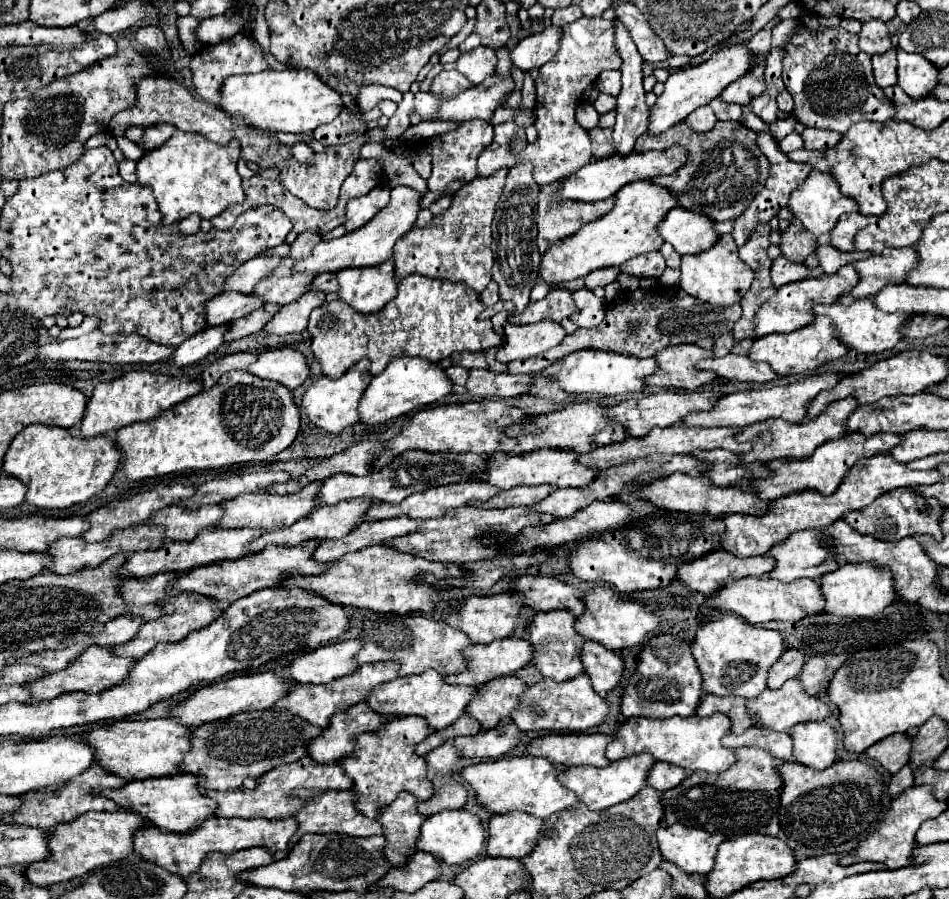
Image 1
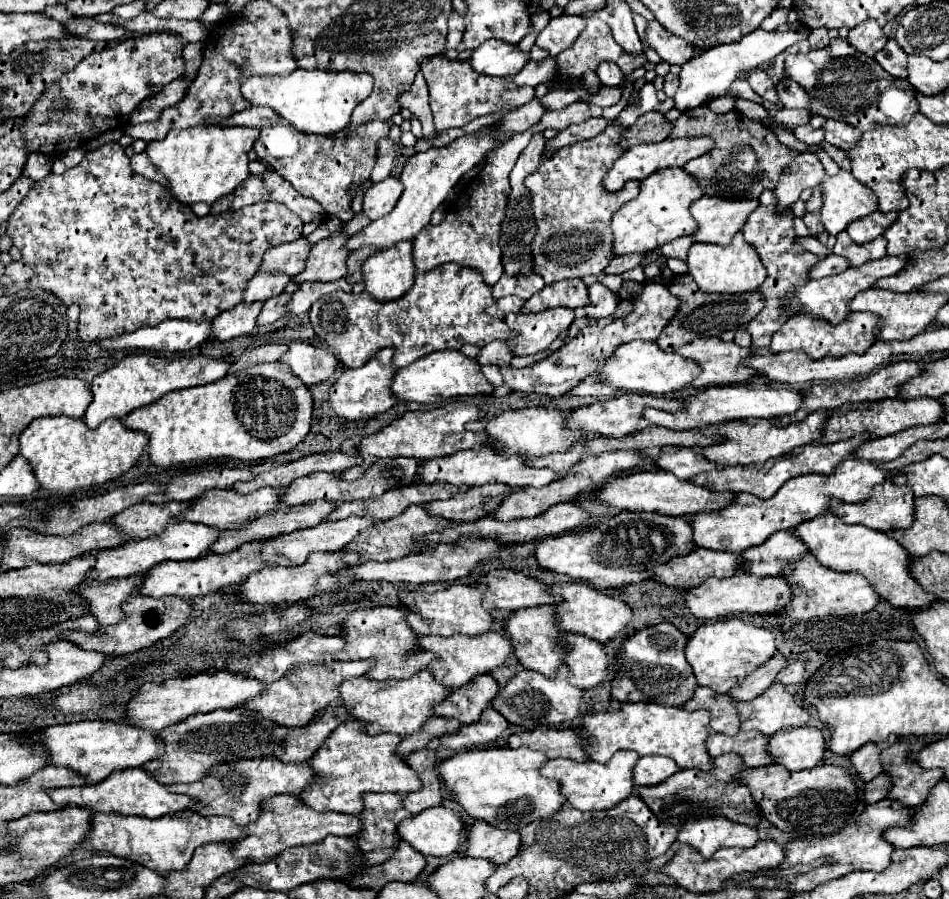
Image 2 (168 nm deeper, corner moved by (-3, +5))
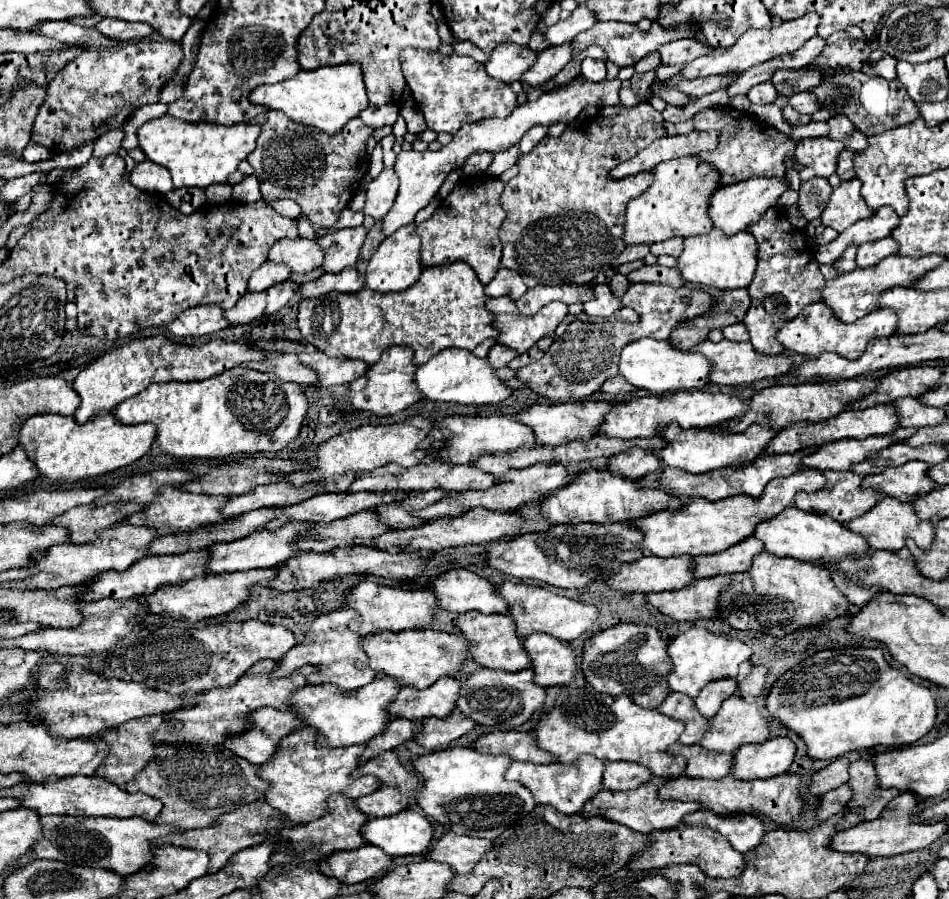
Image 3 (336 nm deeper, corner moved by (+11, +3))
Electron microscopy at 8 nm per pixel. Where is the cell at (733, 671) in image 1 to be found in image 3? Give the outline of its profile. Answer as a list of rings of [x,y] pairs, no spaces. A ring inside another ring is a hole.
[[[693,627],[669,643],[669,657],[673,661],[673,671],[667,677],[669,689],[695,697],[711,681],[725,679],[725,677],[737,677],[739,663],[747,661],[751,657],[751,653],[753,653],[753,649],[739,639],[727,639],[723,635],[715,635],[707,629]]]

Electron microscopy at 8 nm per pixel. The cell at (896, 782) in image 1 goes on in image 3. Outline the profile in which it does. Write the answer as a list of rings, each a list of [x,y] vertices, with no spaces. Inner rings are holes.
[[[843,785],[843,787],[839,787],[839,789],[829,791],[827,795],[823,795],[821,809],[819,809],[817,817],[819,817],[819,819],[829,819],[831,815],[835,815],[835,813],[839,813],[839,811],[845,811],[851,797],[853,797],[853,793],[851,793],[851,787],[849,787],[849,785]]]

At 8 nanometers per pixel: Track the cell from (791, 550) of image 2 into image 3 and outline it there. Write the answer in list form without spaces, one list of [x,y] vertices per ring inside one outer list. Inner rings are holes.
[[[749,537],[729,551],[721,551],[715,555],[701,555],[695,561],[695,575],[701,577],[715,577],[715,575],[731,575],[739,571],[747,571],[753,565],[753,557],[763,553],[765,545],[757,537]]]

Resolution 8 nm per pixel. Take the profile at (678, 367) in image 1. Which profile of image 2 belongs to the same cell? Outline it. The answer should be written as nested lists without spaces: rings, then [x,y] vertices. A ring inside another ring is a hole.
[[[719,337],[695,339],[677,351],[683,357],[695,359],[701,365],[701,375],[691,383],[695,389],[705,389],[713,385],[735,385],[747,383],[755,375],[755,369],[747,367],[743,361],[753,355],[751,349],[743,349],[735,343],[725,343]]]

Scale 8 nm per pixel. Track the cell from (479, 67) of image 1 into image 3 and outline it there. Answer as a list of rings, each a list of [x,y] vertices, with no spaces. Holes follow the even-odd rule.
[[[501,43],[501,47],[495,47],[489,59],[483,63],[487,75],[503,81],[513,83],[521,77],[527,67],[533,65],[537,53],[531,51],[525,45],[513,45],[513,43]]]

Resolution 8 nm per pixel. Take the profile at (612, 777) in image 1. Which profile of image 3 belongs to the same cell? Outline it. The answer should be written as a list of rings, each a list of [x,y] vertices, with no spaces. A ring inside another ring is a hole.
[[[581,755],[581,759],[569,765],[563,765],[563,763],[533,765],[533,763],[513,761],[505,773],[505,779],[519,781],[525,787],[529,787],[539,805],[553,805],[559,813],[573,815],[573,813],[579,813],[589,799],[593,799],[599,791],[603,791],[605,763],[607,763],[605,759],[597,759],[593,755]]]

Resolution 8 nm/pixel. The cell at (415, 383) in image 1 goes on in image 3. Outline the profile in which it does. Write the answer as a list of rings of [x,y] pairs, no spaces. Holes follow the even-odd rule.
[[[457,347],[445,349],[427,363],[419,365],[415,371],[415,385],[423,399],[461,405],[495,405],[511,395],[511,389],[495,375],[485,359],[479,359],[471,351]]]

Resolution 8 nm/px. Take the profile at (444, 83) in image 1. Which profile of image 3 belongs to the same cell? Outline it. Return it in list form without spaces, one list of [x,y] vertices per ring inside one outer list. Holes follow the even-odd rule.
[[[407,47],[401,53],[401,65],[415,105],[425,115],[427,129],[435,133],[455,133],[461,129],[461,125],[477,123],[485,117],[507,117],[517,105],[517,95],[513,93],[511,85],[489,77],[483,65],[471,57],[445,57],[439,51]]]

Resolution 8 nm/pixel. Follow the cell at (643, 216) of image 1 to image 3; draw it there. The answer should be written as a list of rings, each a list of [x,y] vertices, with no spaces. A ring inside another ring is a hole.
[[[681,157],[659,163],[651,169],[653,185],[637,199],[631,199],[625,209],[623,223],[623,243],[639,245],[639,243],[657,243],[671,237],[691,237],[703,235],[713,229],[707,217],[709,197],[717,189],[719,173],[701,161],[699,157]]]

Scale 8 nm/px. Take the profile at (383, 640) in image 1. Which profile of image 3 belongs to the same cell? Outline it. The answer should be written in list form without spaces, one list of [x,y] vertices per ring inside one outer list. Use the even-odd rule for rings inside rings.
[[[339,609],[327,615],[321,615],[319,619],[313,621],[313,625],[305,631],[305,639],[295,645],[291,651],[287,651],[287,655],[283,657],[283,661],[275,667],[273,677],[287,677],[291,675],[295,669],[307,665],[307,663],[315,663],[321,667],[321,671],[317,675],[309,675],[309,683],[331,683],[339,689],[347,689],[353,691],[357,687],[363,687],[365,683],[371,683],[377,677],[377,671],[373,671],[369,667],[369,657],[365,655],[363,647],[361,647],[361,637],[355,631],[349,631],[349,621],[357,619],[357,611],[353,609]]]

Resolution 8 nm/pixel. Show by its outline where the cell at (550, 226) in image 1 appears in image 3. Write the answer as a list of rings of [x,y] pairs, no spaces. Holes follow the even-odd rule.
[[[647,101],[635,107],[603,107],[595,117],[583,121],[573,129],[565,129],[561,137],[545,137],[533,151],[519,155],[519,175],[513,177],[501,193],[501,205],[507,217],[501,225],[499,239],[503,245],[501,265],[521,273],[527,287],[553,285],[553,283],[591,283],[599,273],[615,265],[617,255],[625,249],[621,241],[625,205],[641,195],[653,181],[651,173],[639,173],[619,181],[607,179],[607,171],[623,159],[635,155],[657,137],[665,137],[663,117]]]

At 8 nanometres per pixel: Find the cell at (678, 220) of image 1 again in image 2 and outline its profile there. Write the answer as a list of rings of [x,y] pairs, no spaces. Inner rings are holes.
[[[705,195],[691,205],[691,213],[699,223],[697,233],[691,237],[697,243],[729,245],[757,207],[759,199],[723,199]]]

